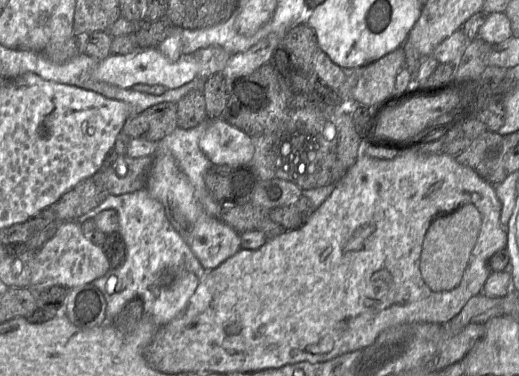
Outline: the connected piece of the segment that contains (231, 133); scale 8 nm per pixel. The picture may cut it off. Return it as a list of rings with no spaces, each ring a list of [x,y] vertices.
[[[223,118],[210,119],[199,146],[213,166],[249,165],[255,150],[253,137]]]

